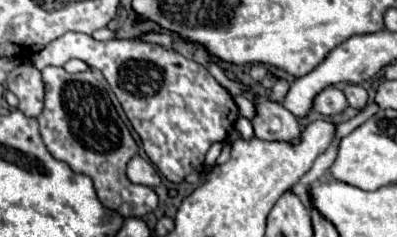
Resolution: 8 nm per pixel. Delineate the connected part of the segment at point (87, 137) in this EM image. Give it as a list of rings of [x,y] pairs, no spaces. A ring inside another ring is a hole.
[[[45,67],[41,73],[45,83],[45,109],[37,121],[51,155],[65,161],[75,173],[89,175],[105,207],[123,217],[153,213],[157,207],[155,191],[145,185],[133,185],[125,175],[129,159],[137,155],[137,143],[111,105],[103,83],[91,71],[67,73],[63,67]]]

